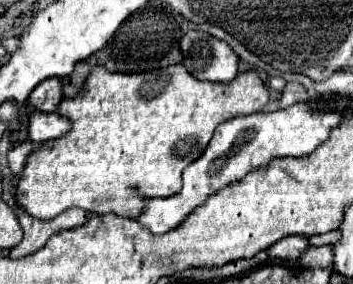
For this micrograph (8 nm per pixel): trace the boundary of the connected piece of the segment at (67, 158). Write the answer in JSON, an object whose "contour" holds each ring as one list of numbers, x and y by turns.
{"contour":[[181,63,157,69,157,73,109,73,103,67,93,67,77,97,63,99,57,107,57,113,71,121,71,129,59,139,39,143,27,157,17,183,17,205,35,219,53,219,69,207,81,207,97,215,113,211,137,219,147,199,171,197,181,189,181,171,201,157,221,121,255,113,267,103,269,91,253,71,237,75,227,85,215,85,195,81]]}

